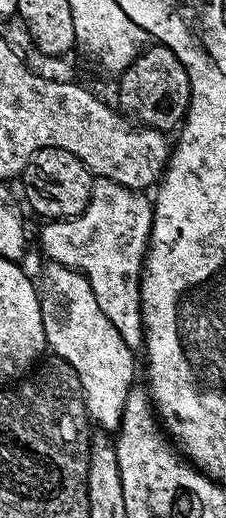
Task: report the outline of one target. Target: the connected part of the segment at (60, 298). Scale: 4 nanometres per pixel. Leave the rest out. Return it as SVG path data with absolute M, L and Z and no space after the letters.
M47 263L46 292L41 297L44 334L49 351L55 357L63 359L76 370L82 389L86 392L86 411L90 419L98 424L103 433L117 433L122 424L124 402L131 388L135 387L134 356L135 349L130 348L120 338L116 326L100 310L92 286L81 272L65 268L63 264Z

